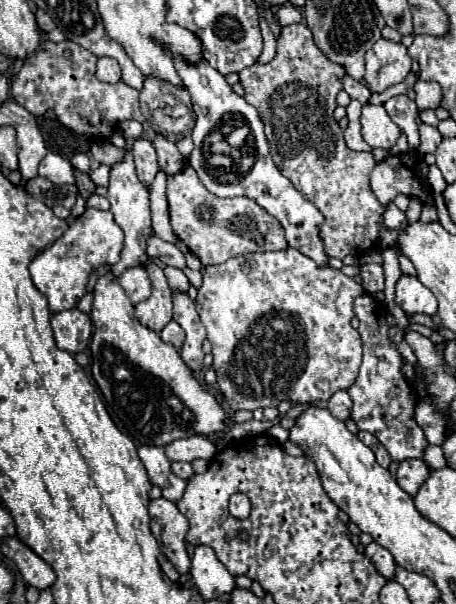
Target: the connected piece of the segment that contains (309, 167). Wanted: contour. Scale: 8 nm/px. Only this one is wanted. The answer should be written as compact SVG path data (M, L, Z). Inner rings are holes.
M292 24L292 26L282 28L282 34L280 34L280 38L278 38L278 52L276 52L276 58L274 58L270 64L252 64L252 66L248 66L248 68L244 68L244 70L240 72L240 84L242 84L242 88L244 88L244 100L246 100L248 104L252 104L252 106L258 110L258 114L260 114L260 118L262 118L262 122L264 122L264 134L266 134L266 140L268 140L268 146L270 146L270 154L272 154L274 164L276 164L278 170L294 184L294 188L296 188L308 202L312 202L312 204L322 212L324 224L320 224L320 238L322 238L322 242L324 242L324 250L326 250L328 256L334 256L334 258L340 258L340 260L342 260L344 256L348 256L348 254L358 256L358 254L366 252L366 250L376 248L376 244L378 244L378 232L382 230L382 212L384 212L382 204L376 200L376 196L374 196L372 190L370 190L370 172L372 172L372 168L376 166L374 156L372 156L370 152L354 152L354 150L350 150L350 148L346 146L346 142L344 142L342 128L340 128L338 122L334 120L336 96L338 96L338 92L342 90L342 76L344 76L344 74L346 74L346 70L344 70L340 64L330 62L330 60L318 50L318 46L316 46L314 40L312 40L312 32L306 28L306 24Z

